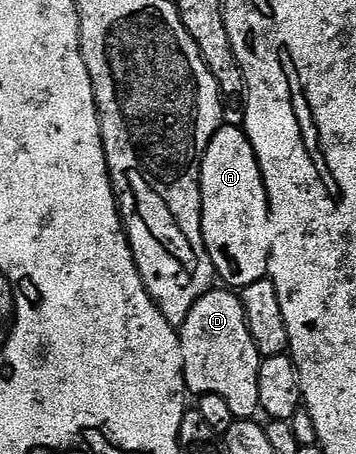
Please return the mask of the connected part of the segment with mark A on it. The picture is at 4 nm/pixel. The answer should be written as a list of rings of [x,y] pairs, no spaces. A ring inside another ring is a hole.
[[[219,126],[200,155],[198,188],[202,191],[202,245],[214,267],[214,274],[227,288],[241,289],[267,278],[270,269],[270,241],[272,224],[270,203],[266,200],[266,186],[250,138],[241,126]]]

